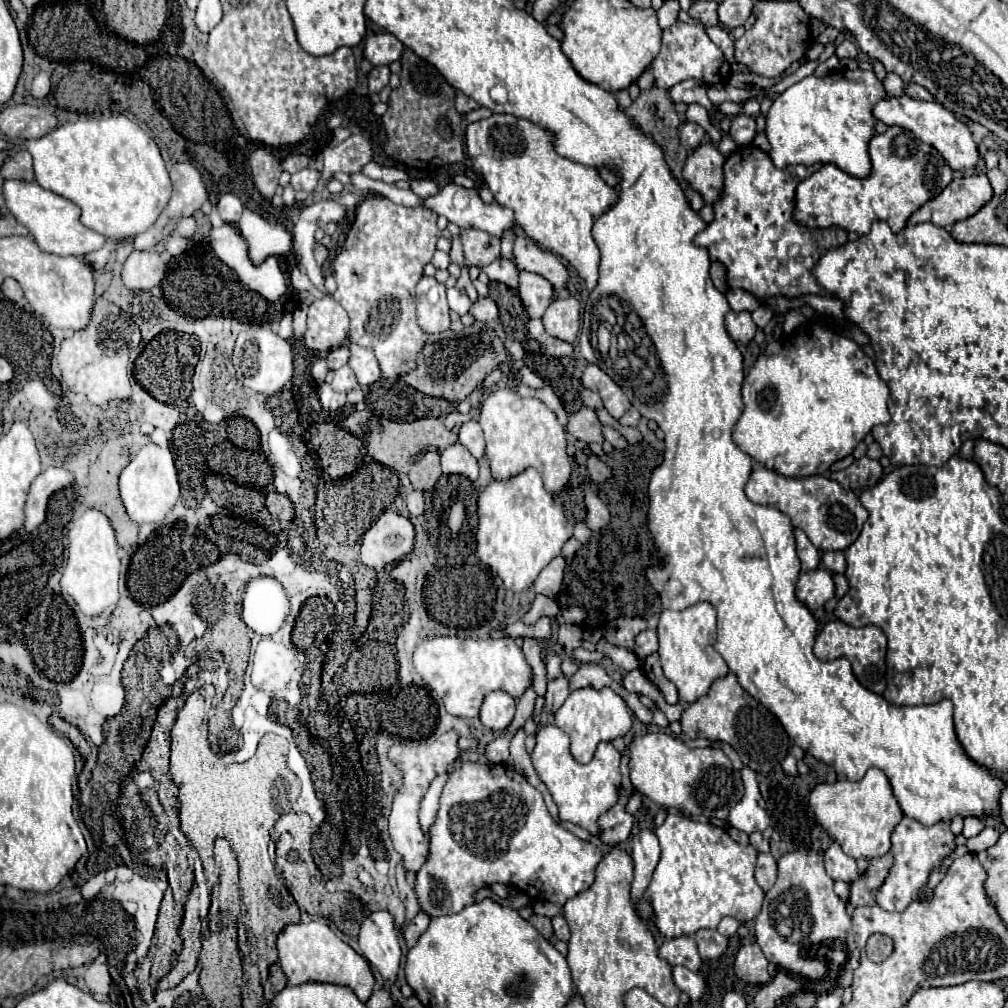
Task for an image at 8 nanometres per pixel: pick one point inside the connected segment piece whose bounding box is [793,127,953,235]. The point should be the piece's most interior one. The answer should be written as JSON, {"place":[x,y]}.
{"place":[906,173]}

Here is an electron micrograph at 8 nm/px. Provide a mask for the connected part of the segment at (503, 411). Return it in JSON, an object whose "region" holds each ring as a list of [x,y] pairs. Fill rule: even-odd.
{"region":[[[497,387],[481,401],[479,423],[485,431],[485,455],[489,459],[493,479],[509,479],[527,467],[533,467],[541,473],[549,493],[557,493],[567,485],[571,465],[565,451],[565,429],[543,401],[525,399],[513,389]]]}

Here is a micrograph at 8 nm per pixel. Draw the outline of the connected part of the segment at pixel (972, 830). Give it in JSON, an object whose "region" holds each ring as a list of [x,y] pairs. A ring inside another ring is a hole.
{"region":[[[969,817],[969,819],[965,819],[965,827],[963,827],[963,837],[967,837],[967,839],[971,839],[971,837],[975,837],[975,835],[979,835],[981,831],[983,831],[983,821],[981,819],[975,819],[975,817]]]}

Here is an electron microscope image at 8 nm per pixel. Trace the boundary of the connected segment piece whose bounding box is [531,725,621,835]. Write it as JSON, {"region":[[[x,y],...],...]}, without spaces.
{"region":[[[543,725],[537,731],[535,739],[537,739],[537,743],[531,753],[531,761],[533,761],[533,767],[539,775],[539,779],[545,783],[555,805],[559,807],[559,817],[563,821],[577,823],[579,827],[587,829],[591,835],[599,833],[597,817],[607,813],[619,799],[619,791],[621,791],[619,759],[621,759],[621,753],[613,747],[611,741],[601,741],[591,763],[581,765],[571,757],[567,735],[559,727]]]}

